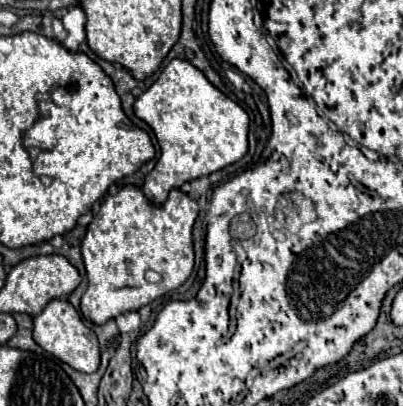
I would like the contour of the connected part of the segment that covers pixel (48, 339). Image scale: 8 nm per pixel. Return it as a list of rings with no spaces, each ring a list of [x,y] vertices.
[[[51,300],[43,308],[43,312],[33,318],[33,324],[35,324],[33,340],[43,350],[47,350],[49,354],[53,354],[55,358],[59,358],[61,362],[69,364],[71,368],[75,368],[79,372],[95,372],[97,370],[97,366],[99,366],[97,336],[89,326],[85,326],[85,322],[77,314],[77,310],[67,300]]]

